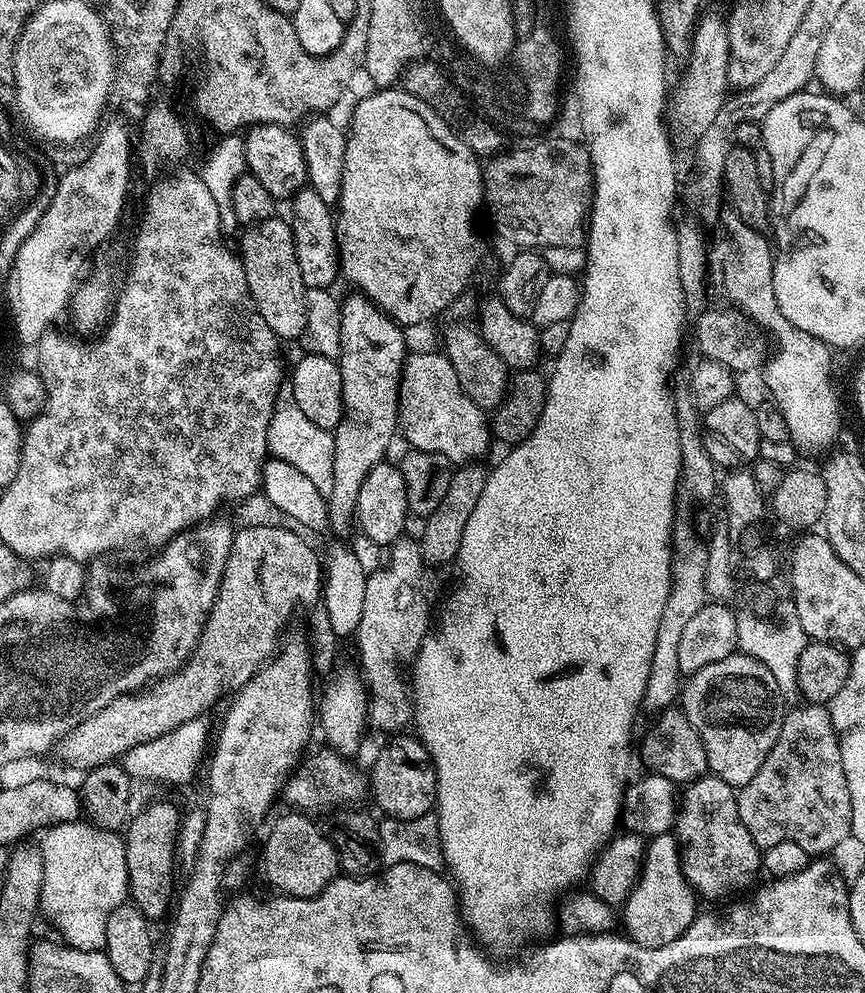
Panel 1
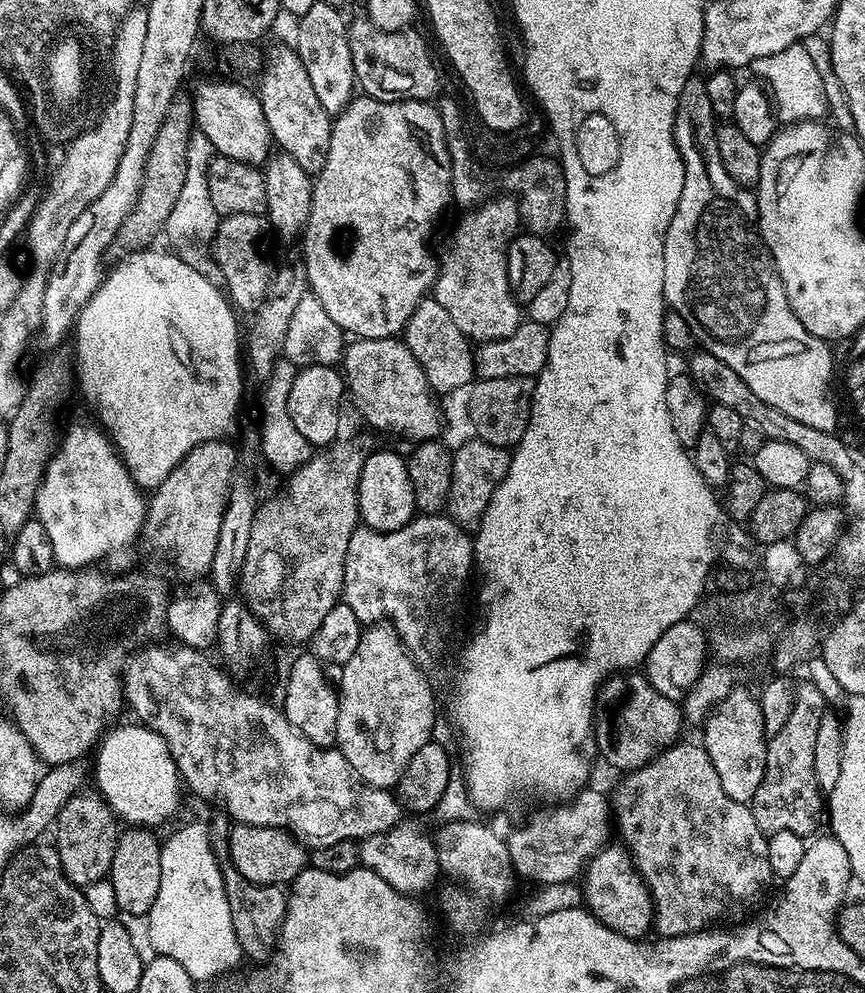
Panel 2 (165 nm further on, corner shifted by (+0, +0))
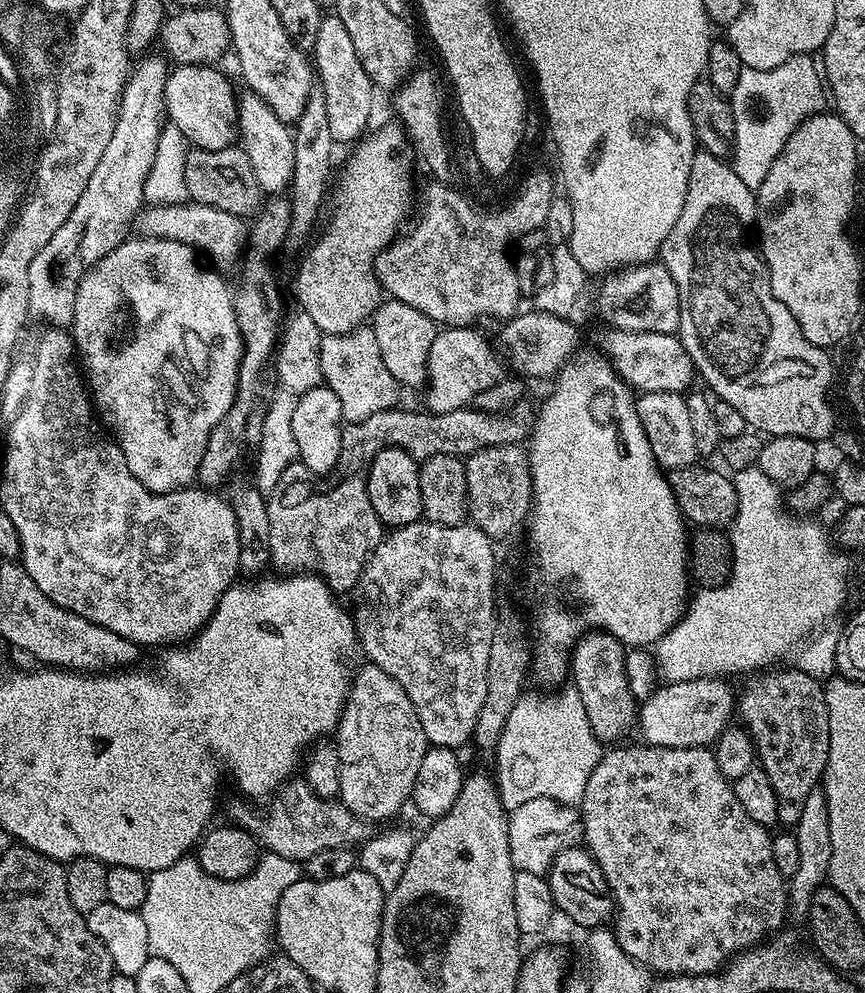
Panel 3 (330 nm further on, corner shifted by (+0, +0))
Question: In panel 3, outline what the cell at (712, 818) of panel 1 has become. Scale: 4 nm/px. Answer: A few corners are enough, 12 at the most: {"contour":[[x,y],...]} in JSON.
{"contour":[[612,746],[578,805],[618,946],[706,976],[789,911],[711,747]]}

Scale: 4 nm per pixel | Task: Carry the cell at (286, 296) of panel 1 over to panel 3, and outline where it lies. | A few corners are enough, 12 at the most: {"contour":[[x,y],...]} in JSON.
{"contour":[[148,204],[144,238],[204,251],[224,274],[246,251],[245,221],[205,204]]}

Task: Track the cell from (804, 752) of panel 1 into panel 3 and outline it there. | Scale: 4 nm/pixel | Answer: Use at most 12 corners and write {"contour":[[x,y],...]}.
{"contour":[[805,672],[751,677],[739,723],[794,826],[830,754],[830,697]]}

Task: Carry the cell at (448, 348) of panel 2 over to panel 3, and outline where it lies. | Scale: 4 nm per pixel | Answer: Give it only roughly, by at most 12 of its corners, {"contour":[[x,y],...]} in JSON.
{"contour":[[388,298],[371,317],[386,370],[423,389],[438,326]]}

